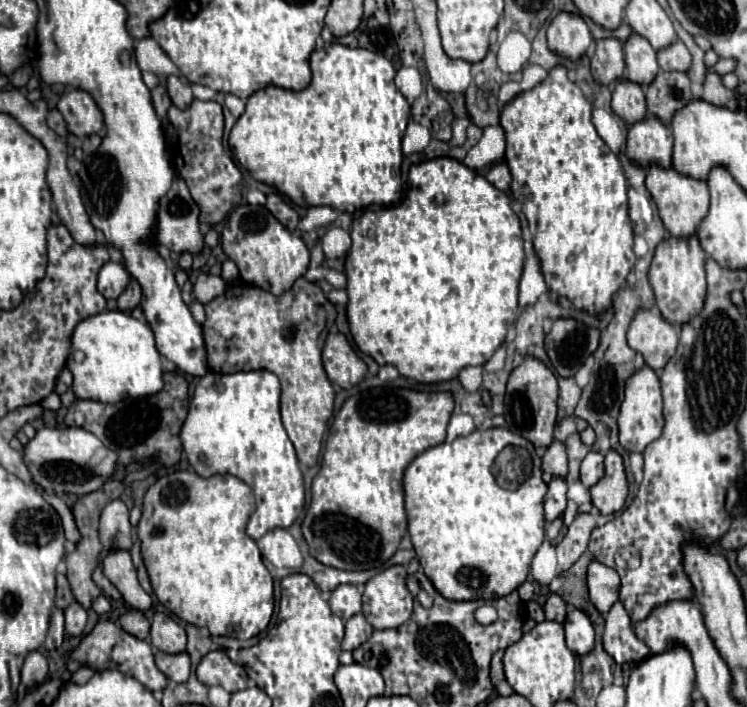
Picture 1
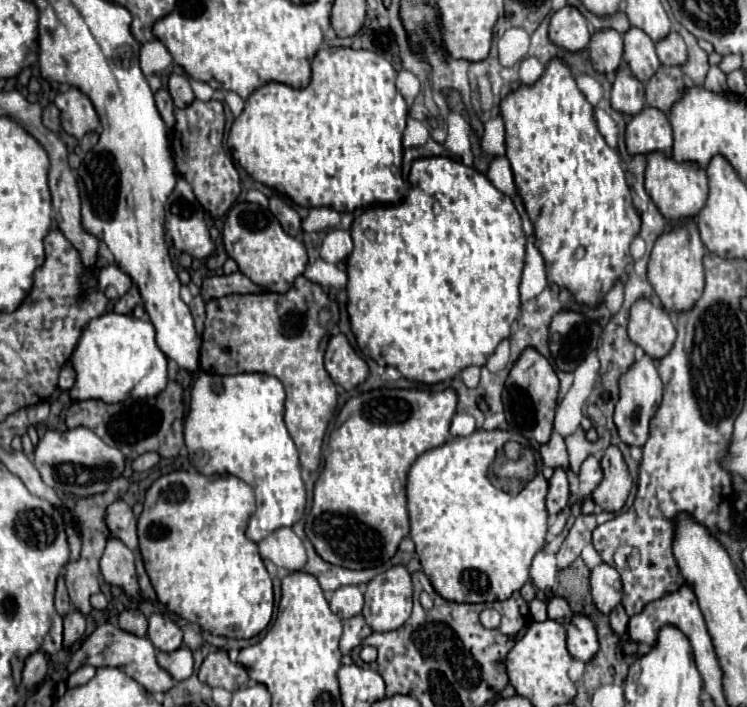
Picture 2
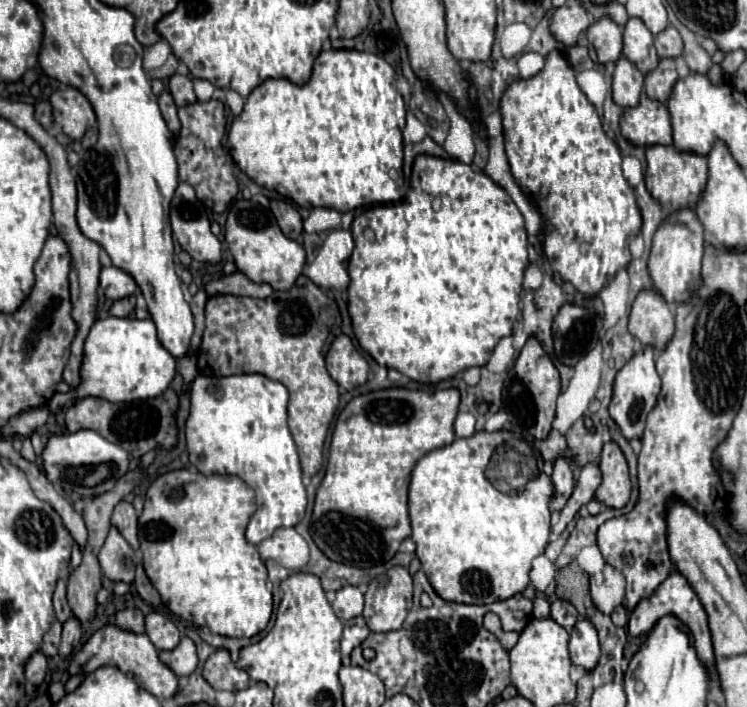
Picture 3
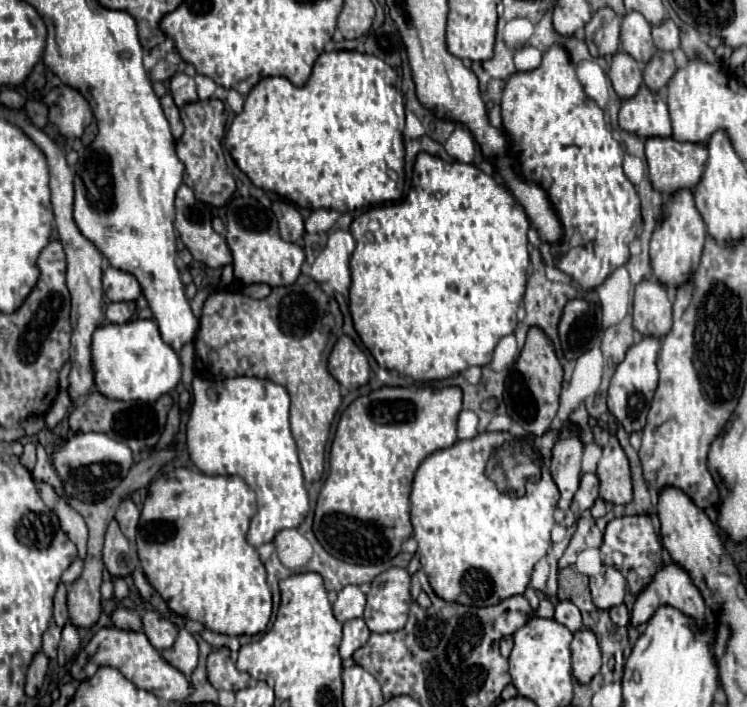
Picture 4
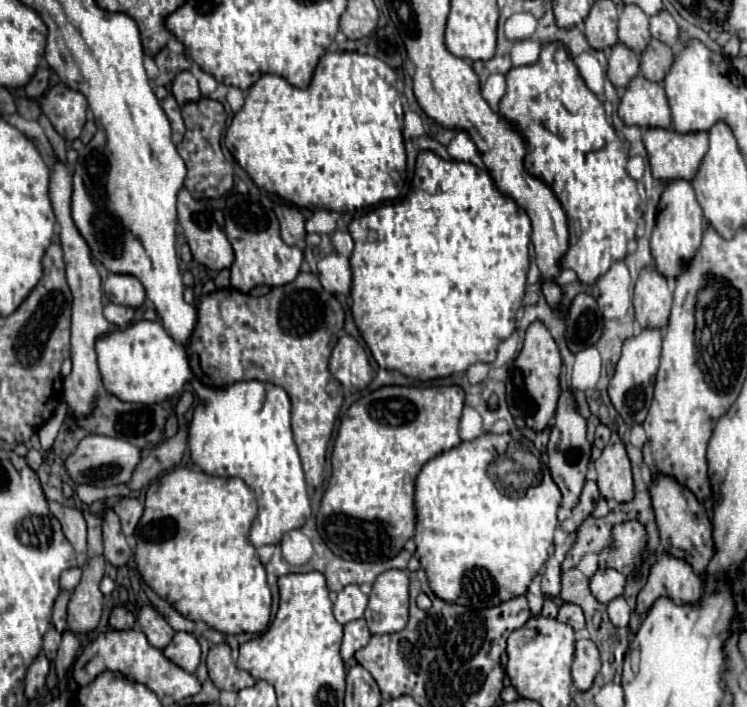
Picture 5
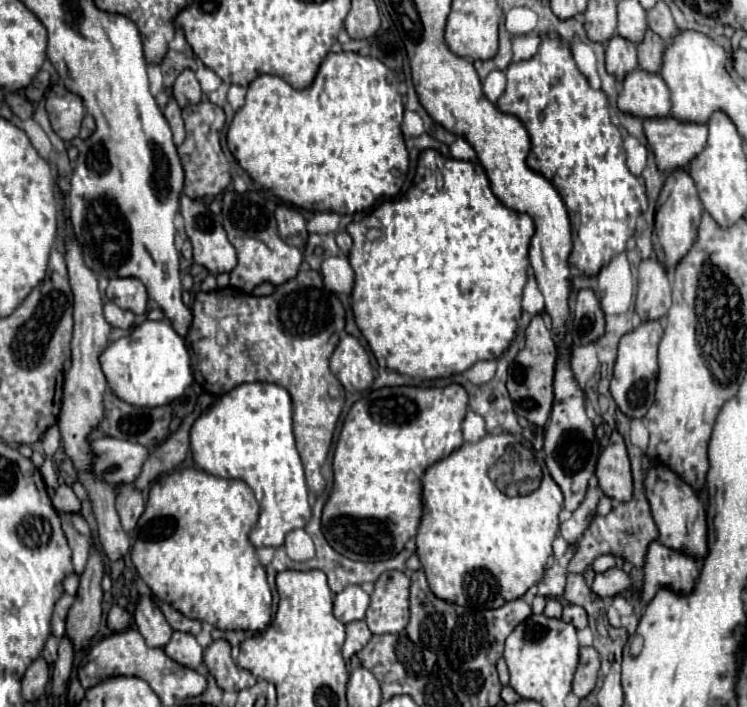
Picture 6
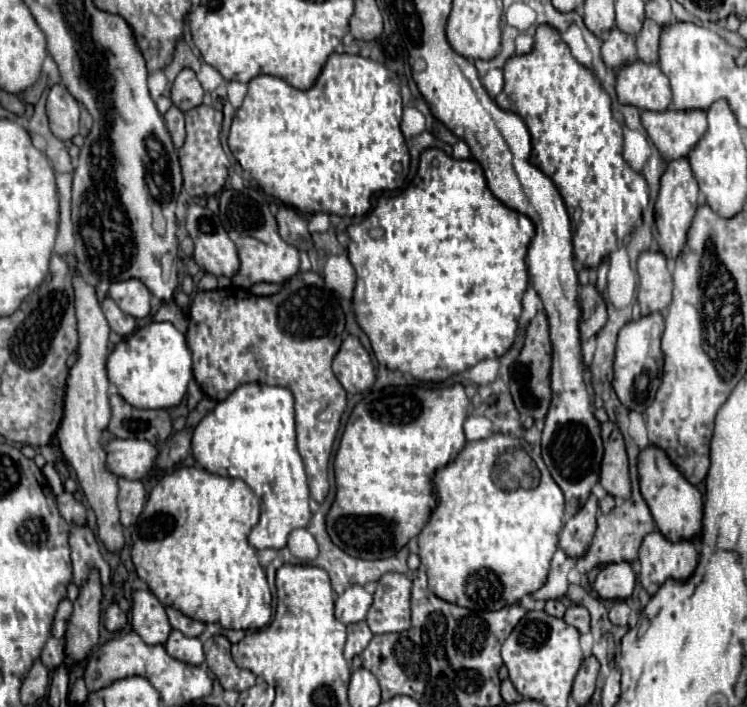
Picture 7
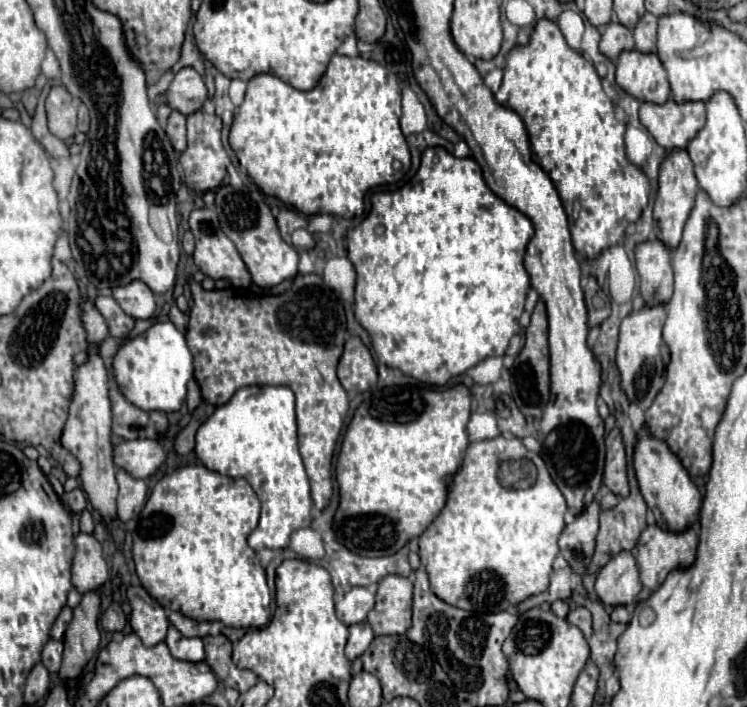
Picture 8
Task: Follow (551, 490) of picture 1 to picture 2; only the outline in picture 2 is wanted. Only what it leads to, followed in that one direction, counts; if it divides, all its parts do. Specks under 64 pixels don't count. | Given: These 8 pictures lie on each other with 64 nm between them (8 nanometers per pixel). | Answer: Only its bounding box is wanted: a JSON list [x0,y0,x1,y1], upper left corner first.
[546,468,568,516]

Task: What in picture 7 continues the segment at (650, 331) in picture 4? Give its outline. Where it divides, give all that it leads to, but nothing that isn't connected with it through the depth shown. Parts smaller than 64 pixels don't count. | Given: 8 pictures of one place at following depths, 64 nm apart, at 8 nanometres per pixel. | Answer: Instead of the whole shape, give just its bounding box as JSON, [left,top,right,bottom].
[638,250,672,316]

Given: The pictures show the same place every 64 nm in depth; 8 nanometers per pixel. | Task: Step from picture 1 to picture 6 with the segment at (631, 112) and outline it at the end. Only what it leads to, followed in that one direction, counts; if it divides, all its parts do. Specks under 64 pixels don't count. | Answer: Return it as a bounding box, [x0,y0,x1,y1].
[606,36,638,82]

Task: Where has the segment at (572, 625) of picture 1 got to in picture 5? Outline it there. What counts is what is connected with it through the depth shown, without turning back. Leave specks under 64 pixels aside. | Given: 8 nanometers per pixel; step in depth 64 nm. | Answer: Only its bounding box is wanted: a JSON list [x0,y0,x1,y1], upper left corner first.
[572,640,600,690]

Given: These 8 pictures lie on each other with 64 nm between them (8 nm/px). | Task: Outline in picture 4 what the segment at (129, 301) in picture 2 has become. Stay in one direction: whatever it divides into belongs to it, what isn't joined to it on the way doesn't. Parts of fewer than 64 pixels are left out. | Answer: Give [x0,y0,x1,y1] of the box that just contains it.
[106,302,134,324]

